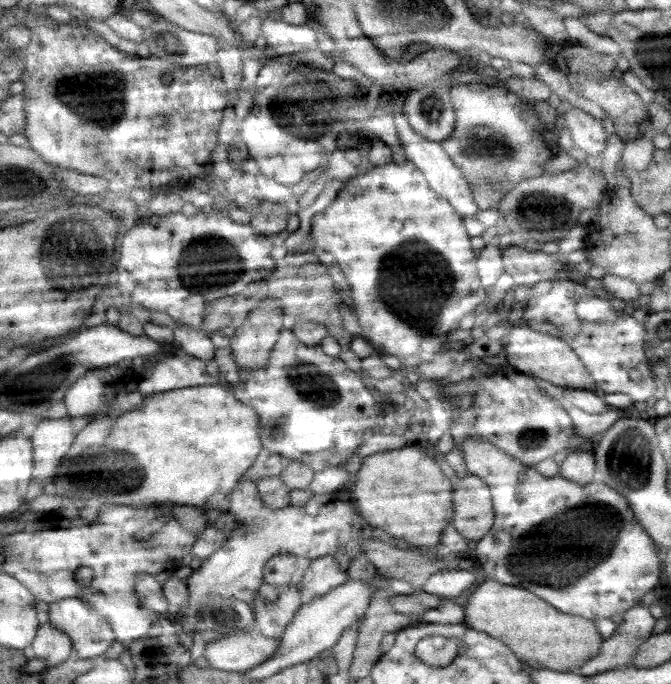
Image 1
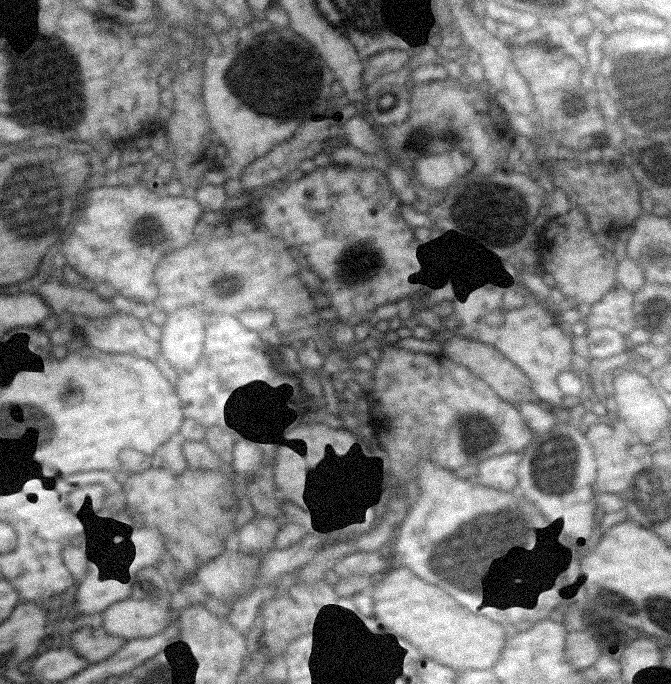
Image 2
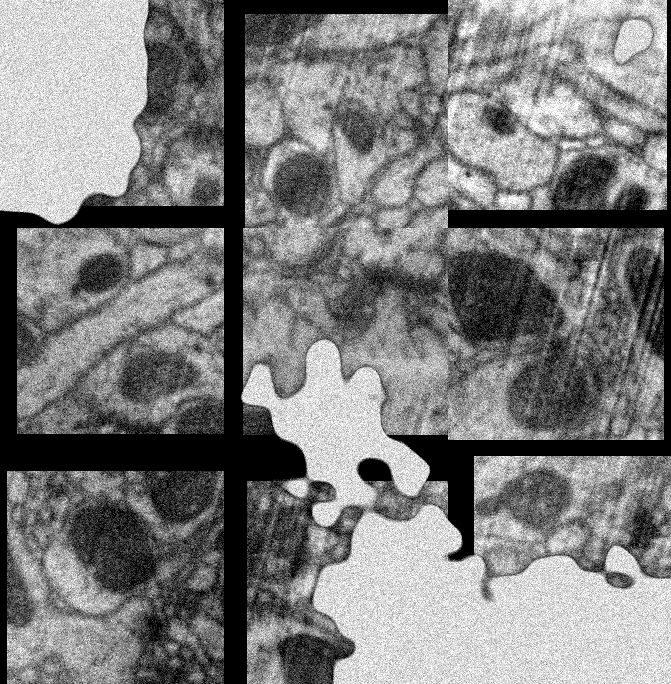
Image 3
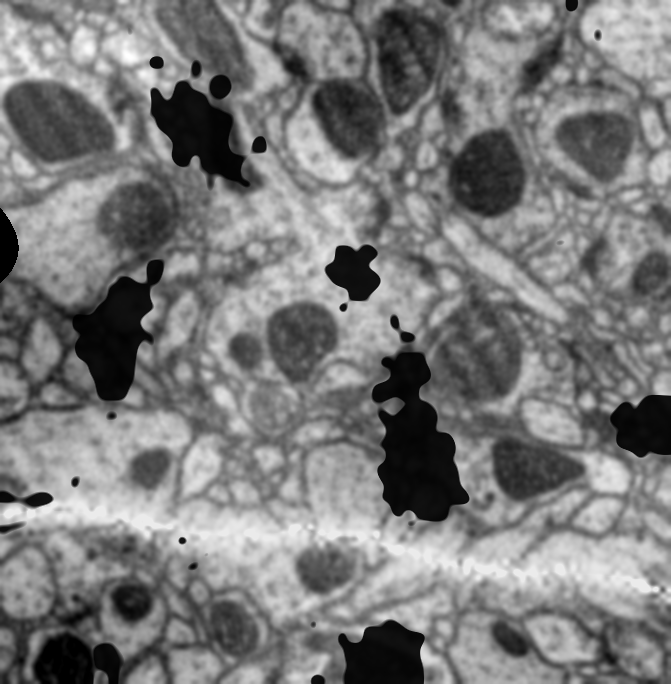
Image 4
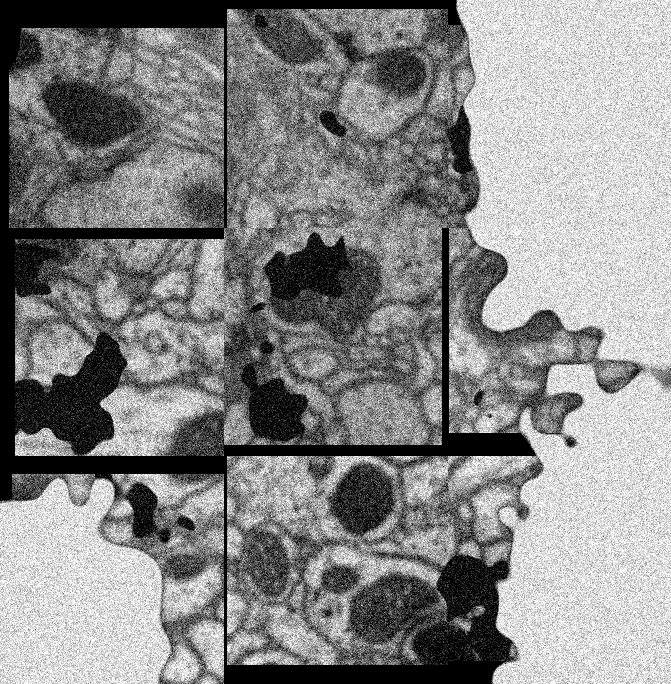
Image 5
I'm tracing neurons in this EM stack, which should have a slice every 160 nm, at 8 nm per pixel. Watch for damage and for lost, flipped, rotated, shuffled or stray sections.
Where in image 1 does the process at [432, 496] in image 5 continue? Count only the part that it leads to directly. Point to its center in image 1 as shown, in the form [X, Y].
[322, 575]

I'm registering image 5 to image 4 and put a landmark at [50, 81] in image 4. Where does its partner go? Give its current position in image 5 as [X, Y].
[101, 71]

